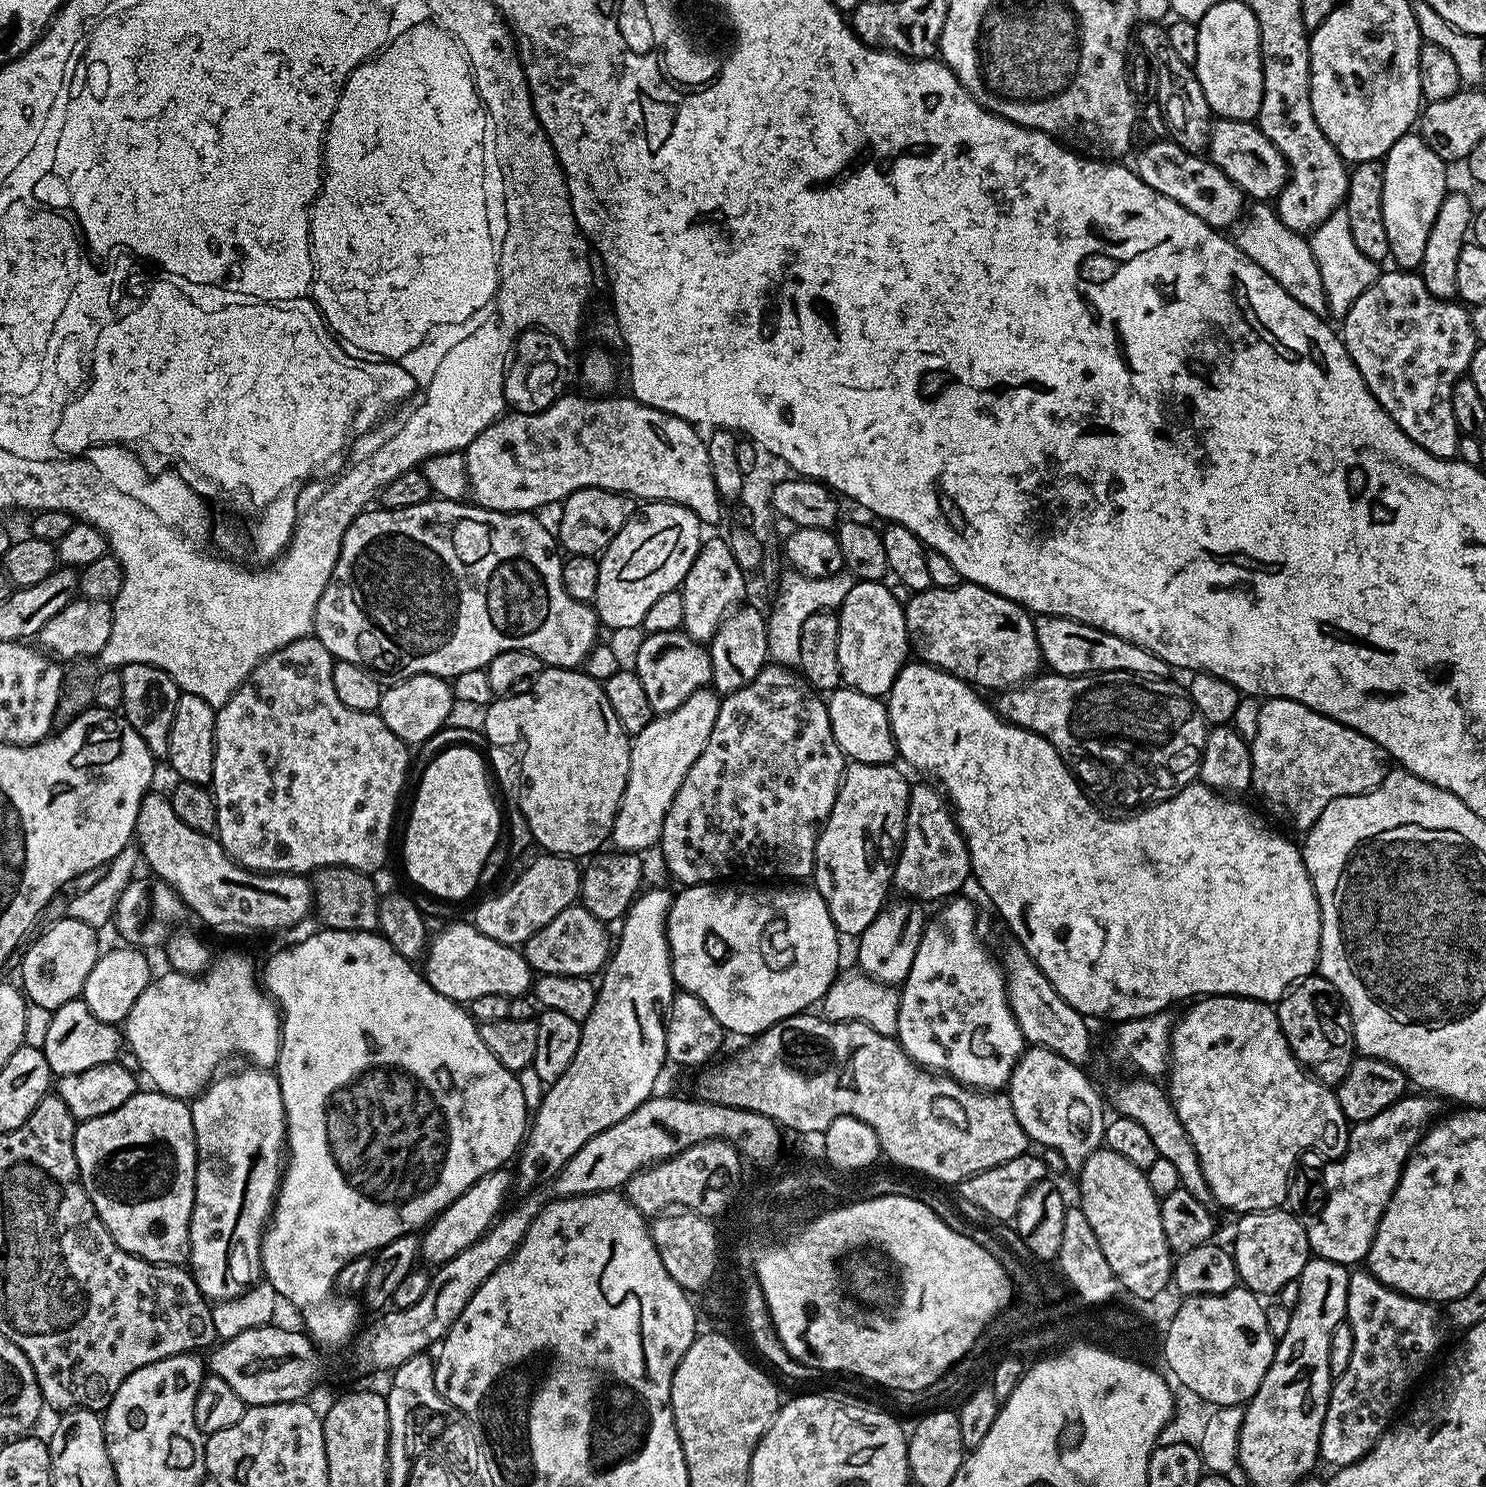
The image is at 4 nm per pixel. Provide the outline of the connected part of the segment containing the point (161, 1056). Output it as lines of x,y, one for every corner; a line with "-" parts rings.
232,952
229,956
213,959
212,967
202,976
187,976
181,972
171,970
165,971
165,976
157,975
152,983
146,986
146,990
142,990
142,994
138,994
138,1002
134,1002
134,1007
130,1009
130,1014
125,1018
122,1025
122,1036
126,1041
127,1047
138,1058
140,1063
140,1072
148,1075
152,1079
151,1087
158,1092
165,1092
167,1096
177,1096
180,1100
188,1102
200,1095
205,1088
208,1087
213,1079
216,1067
223,1060
228,1060
231,1056
245,1056
249,1065
271,1069
280,1058
280,1037
282,1035
282,1013
275,1000
268,995
267,991
262,987
261,981
258,979
258,968
255,968
250,961
238,953

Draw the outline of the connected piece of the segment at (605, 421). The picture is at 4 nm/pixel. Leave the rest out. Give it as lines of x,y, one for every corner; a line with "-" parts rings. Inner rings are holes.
563,394
558,396
556,401
548,409
540,413
522,413
515,410
494,421
464,452
466,466
468,467
468,487
470,496
479,507
489,508
495,512
526,512
535,513
535,508
540,508
543,504
559,505
570,494
574,494
583,488
601,488
607,492
620,492
623,496
630,496
640,502
663,502
666,504
680,504
684,508
689,508
694,515
699,518
701,525
716,524
720,520
720,507
722,501
718,490
714,486
714,478
710,470
710,458
706,455
706,440
703,435
699,436
697,429
688,421
671,416
669,412
663,412
657,408
647,408
645,404
638,403
635,398
628,400
604,400
608,398
592,398
587,400
584,396
570,396

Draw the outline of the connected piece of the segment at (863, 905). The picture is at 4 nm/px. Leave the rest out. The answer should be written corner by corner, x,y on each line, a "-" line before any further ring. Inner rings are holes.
849,763
840,780
840,789
828,819
824,821
820,837
816,843
816,867
814,869
814,886
830,910
837,933
841,937
858,938
878,918
886,901
889,899
892,871
896,868
896,858
900,854
900,843
904,840
906,810
910,780
892,764
858,764

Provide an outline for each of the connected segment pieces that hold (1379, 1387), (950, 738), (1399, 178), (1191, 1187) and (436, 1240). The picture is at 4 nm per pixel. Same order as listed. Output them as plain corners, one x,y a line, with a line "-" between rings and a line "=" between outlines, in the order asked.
1361,1270
1361,1272
1353,1271
1348,1277
1348,1293
1346,1294
1346,1322
1350,1326
1350,1334
1354,1334
1354,1354
1350,1354
1350,1362
1346,1365
1346,1370
1342,1375
1335,1377
1332,1381
1332,1389
1330,1390
1330,1402
1326,1406
1326,1418
1322,1422
1322,1434
1320,1435
1320,1455
1319,1459
1329,1464
1329,1469
1345,1468
1354,1462
1361,1460
1363,1456
1369,1452
1373,1446
1380,1441
1380,1435
1387,1432
1390,1425
1397,1419
1396,1411
1400,1408
1400,1403
1408,1396
1408,1391
1412,1388
1412,1383
1423,1374
1428,1368
1428,1363
1432,1360
1432,1355
1440,1348
1440,1320
1442,1324
1442,1316
1436,1313
1437,1305
1435,1303
1419,1300
1413,1296
1407,1296
1401,1292
1395,1292
1390,1286
1386,1286
1382,1282
1378,1282
1378,1278
1374,1278
1371,1272
=
909,662
909,663
907,663
907,664
905,664
905,666
904,666
904,668
903,668
903,669
902,669
902,670
901,670
901,672
900,672
900,673
899,673
899,674
898,674
898,678
897,678
897,679
896,679
896,681
895,681
895,682
894,682
894,686
893,686
893,687
892,687
892,688
891,688
891,689
890,689
890,690
889,690
889,691
888,691
888,694
887,694
887,697
886,697
886,703
887,703
887,706
888,706
888,717
889,717
889,718
890,718
890,730
891,730
891,731
892,731
892,737
893,737
893,738
894,738
894,742
895,742
895,743
896,743
896,750
897,750
897,753
898,753
898,756
899,756
899,759
900,759
900,760
901,760
901,761
902,761
902,760
903,760
903,759
904,759
904,760
905,760
905,762
906,762
906,763
908,763
908,764
909,764
909,766
910,766
910,767
912,767
912,768
917,768
917,770
918,770
918,771
920,771
920,772
929,772
929,774
930,774
930,775
932,775
932,776
933,776
933,777
932,777
932,776
929,776
929,777
931,777
931,779
932,779
932,780
933,780
933,781
935,781
935,783
936,783
936,784
937,784
937,785
939,785
939,787
940,787
940,788
941,788
941,789
942,789
942,791
943,791
943,793
944,793
944,795
945,795
945,797
947,797
947,799
948,799
948,800
949,800
949,801
950,801
950,807
951,807
951,809
952,809
952,811
953,811
953,813
954,813
954,819
955,819
955,821
956,821
956,824
957,824
957,826
958,826
958,827
959,827
959,828
960,828
960,835
961,835
961,836
963,836
963,837
964,837
964,839
965,839
965,840
967,840
967,842
968,842
968,853
969,853
969,854
970,854
970,862
971,862
971,863
972,863
972,876
973,876
973,877
974,877
974,880
977,880
977,882
978,882
978,883
980,883
980,888
981,888
981,890
982,890
982,891
984,891
984,892
985,892
985,894
986,894
986,895
988,895
988,900
989,900
989,902
990,902
990,903
992,903
992,904
993,904
993,906
994,906
994,907
996,907
996,912
997,912
997,914
998,914
998,915
1000,915
1000,916
1001,916
1001,918
1002,918
1002,919
1004,919
1004,920
1005,920
1005,922
1006,922
1006,923
1008,923
1008,928
1007,928
1007,931
1008,931
1008,932
1009,932
1009,933
1011,933
1011,935
1013,935
1013,936
1015,936
1015,937
1016,937
1016,940
1017,940
1017,941
1018,941
1018,942
1019,942
1019,943
1020,943
1020,944
1021,944
1021,945
1022,945
1022,946
1023,946
1023,948
1024,948
1024,949
1025,949
1025,950
1026,950
1026,954
1030,954
1030,958
1031,958
1031,959
1032,959
1032,961
1033,961
1033,962
1035,962
1035,963
1036,963
1036,965
1037,965
1037,966
1038,966
1038,970
1042,970
1042,974
1043,974
1043,975
1044,975
1044,976
1045,976
1045,977
1046,977
1046,978
1047,978
1047,979
1048,979
1048,981
1049,981
1049,982
1050,982
1050,986
1054,986
1054,990
1058,990
1058,994
1059,994
1059,995
1060,995
1060,997
1061,997
1061,998
1063,998
1063,1000
1064,1000
1064,1001
1066,1001
1066,1003
1068,1003
1068,1004
1069,1004
1069,1006
1071,1006
1071,1007
1072,1007
1072,1008
1073,1008
1073,1010
1075,1010
1075,1011
1076,1011
1076,1012
1078,1012
1078,1013
1080,1013
1080,1015
1081,1015
1081,1016
1083,1016
1083,1017
1085,1017
1085,1018
1093,1018
1093,1017
1092,1017
1092,1016
1097,1016
1097,1018
1098,1018
1098,1019
1100,1019
1100,1020
1108,1020
1108,1021
1107,1021
1107,1022
1119,1022
1119,1021
1122,1021
1122,1020
1129,1020
1129,1019
1130,1019
1130,1018
1142,1018
1142,1017
1143,1017
1143,1016
1149,1016
1149,1015
1150,1015
1150,1014
1154,1014
1154,1013
1155,1013
1155,1012
1163,1012
1163,1011
1165,1011
1165,1010
1168,1010
1168,1009
1171,1009
1171,1008
1172,1008
1172,1007
1173,1007
1173,1006
1172,1006
1172,1005
1171,1005
1171,1004
1176,1004
1176,1003
1178,1003
1178,1002
1179,1002
1179,1000
1184,1000
1184,1001
1183,1001
1183,1002
1188,1002
1188,1001
1191,1001
1191,1000
1192,1000
1192,999
1193,999
1193,998
1203,998
1203,997
1205,997
1205,996
1245,996
1245,997
1246,997
1246,998
1250,998
1250,999
1251,999
1251,1000
1263,1000
1263,1001
1265,1001
1265,1002
1275,1002
1275,1001
1277,1001
1277,1000
1280,1000
1280,999
1282,999
1282,998
1283,998
1283,996
1284,996
1284,993
1285,993
1285,992
1287,992
1287,991
1289,991
1289,989
1291,989
1291,988
1292,988
1292,987
1293,987
1293,985
1295,985
1295,984
1296,984
1296,983
1297,983
1297,982
1300,982
1300,981
1303,981
1303,980
1300,980
1300,979
1302,979
1302,978
1303,978
1303,976
1308,976
1308,975
1310,975
1310,974
1311,974
1311,972
1313,972
1313,973
1315,973
1315,972
1316,972
1316,971
1317,971
1317,968
1318,968
1318,961
1319,961
1319,958
1320,958
1320,903
1319,903
1319,902
1318,902
1318,898
1317,898
1317,897
1316,897
1316,891
1315,891
1315,890
1314,890
1314,886
1313,886
1313,885
1312,885
1312,879
1311,879
1311,878
1309,878
1309,876
1308,876
1308,871
1307,871
1307,870
1306,870
1306,866
1305,866
1305,865
1304,865
1304,854
1303,854
1303,851
1302,851
1302,848
1301,848
1301,845
1300,845
1300,844
1299,844
1299,843
1297,843
1297,841
1296,841
1296,844
1295,844
1295,842
1294,842
1294,841
1292,841
1292,840
1287,840
1287,838
1286,838
1286,837
1284,837
1284,836
1283,836
1283,834
1284,834
1284,835
1285,835
1285,833
1284,833
1284,832
1283,832
1283,831
1280,831
1280,830
1277,830
1277,829
1276,829
1276,828
1275,828
1275,827
1272,827
1272,828
1273,828
1273,829
1272,829
1272,828
1268,828
1268,824
1269,824
1269,821
1268,821
1268,820
1267,820
1267,819
1265,819
1265,817
1264,817
1264,816
1263,816
1263,815
1261,815
1261,813
1260,813
1260,812
1259,812
1259,811
1257,811
1257,812
1258,812
1258,813
1256,813
1256,812
1251,812
1251,810
1250,810
1250,809
1248,809
1248,808
1247,808
1247,806
1246,806
1246,805
1244,805
1244,804
1243,804
1243,802
1242,802
1242,801
1240,801
1240,800
1243,800
1243,799
1240,799
1240,798
1233,798
1233,797
1232,797
1232,796
1231,796
1231,795
1228,795
1228,794
1221,794
1221,793
1218,793
1218,792
1216,792
1216,791
1214,791
1214,790
1213,790
1213,789
1212,789
1212,788
1208,788
1208,787
1207,787
1207,786
1206,786
1206,785
1205,785
1205,784
1202,784
1202,783
1199,783
1199,782
1189,782
1189,783
1187,783
1187,784
1185,784
1185,785
1183,785
1183,787
1181,787
1181,788
1180,788
1180,789
1179,789
1179,790
1176,790
1176,791
1173,791
1173,792
1172,792
1172,793
1171,793
1171,795
1169,795
1169,796
1172,796
1172,795
1173,795
1173,796
1172,796
1172,797
1170,797
1170,798
1169,798
1169,800
1164,800
1164,801
1162,801
1162,802
1161,802
1161,804
1156,804
1156,803
1153,803
1153,804
1152,804
1152,805
1151,805
1151,806
1148,806
1148,807
1152,807
1152,806
1153,806
1153,808
1148,808
1148,809
1146,809
1146,810
1145,810
1145,812
1140,812
1140,811
1137,811
1137,812
1136,812
1136,813
1135,813
1135,814
1132,814
1132,815
1136,815
1136,814
1137,814
1137,816
1132,816
1132,817
1130,817
1130,818
1129,818
1129,820
1111,820
1111,818
1110,818
1110,817
1108,817
1108,816
1111,816
1111,815
1108,815
1108,814
1105,814
1105,813
1104,813
1104,812
1103,812
1103,811
1101,811
1101,809
1100,809
1100,808
1099,808
1099,807
1097,807
1097,805
1096,805
1096,804
1095,804
1095,803
1093,803
1093,801
1091,801
1091,800
1089,800
1089,799
1088,799
1088,797
1087,797
1087,795
1086,795
1086,793
1085,793
1085,791
1084,791
1084,789
1083,789
1083,787
1082,787
1082,785
1081,785
1081,783
1080,783
1080,781
1079,781
1079,780
1077,780
1077,779
1076,779
1076,777
1075,777
1075,775
1074,775
1074,773
1073,773
1073,771
1072,771
1072,769
1071,769
1071,767
1069,767
1069,765
1068,765
1068,764
1067,764
1067,763
1066,763
1066,760
1065,760
1065,757
1064,757
1064,756
1063,756
1063,755
1061,755
1061,753
1059,753
1059,752
1057,752
1057,751
1056,751
1056,748
1055,748
1055,746
1054,746
1054,745
1053,745
1053,744
1051,744
1051,742
1049,742
1049,740
1047,740
1047,739
1046,739
1046,738
1042,738
1042,737
1041,737
1041,736
1039,736
1039,735
1038,735
1038,734
1034,734
1034,733
1033,733
1033,732
1031,732
1031,731
1030,731
1030,730
1026,730
1026,729
1025,729
1025,728
1019,728
1019,727
1018,727
1018,726
1017,726
1017,724
1009,724
1009,723
1008,723
1008,721
1007,721
1007,720
1003,720
1003,718
1001,718
1001,717
1000,717
1000,713
999,713
999,712
997,712
997,711
996,711
996,709
995,709
995,707
993,707
993,705
992,705
992,704
991,704
991,703
989,703
989,704
987,704
987,702
986,702
986,701
984,701
984,700
983,700
983,698
982,698
982,697
980,697
980,696
979,696
979,695
980,695
980,696
983,696
983,695
981,695
981,693
980,693
980,692
979,692
979,691
977,691
977,689
976,689
976,688
975,688
975,687
973,687
973,685
970,685
970,684
968,684
968,683
967,683
967,682
965,682
965,681
964,681
964,680
960,680
960,679
959,679
959,678
957,678
957,677
956,677
956,676
952,676
952,675
951,675
951,674
949,674
949,672
944,672
944,671
942,671
942,670
941,670
941,669
940,669
940,668
936,668
936,667
934,667
934,666
933,666
933,665
932,665
932,664
926,664
926,663
923,663
923,662
=
1409,134
1398,138
1383,157
1382,171
1382,222
1386,222
1386,238
1390,238
1390,260
1397,269
1416,270
1426,254
1426,238
1430,238
1430,226
1438,218
1438,210
1450,191
1446,161
1438,158
1424,137
=
1132,1078
1132,1081
1122,1081
1112,1092
1112,1104
1116,1107
1115,1115
1134,1118
1134,1122
1139,1122
1146,1130
1146,1134
1154,1138
1156,1155
1166,1158
1166,1162
1174,1162
1174,1166
1178,1169
1180,1187
1194,1194
1198,1202
1211,1205
1213,1203
1212,1191
1210,1186
1206,1186
1200,1159
1193,1148
1193,1143
1190,1142
1190,1136
1186,1134
1172,1101
1168,1098
1167,1091
1156,1084
1159,1083
1152,1078
=
502,1167
478,1178
474,1186
467,1188
462,1195
454,1198
454,1202
450,1202
450,1206
446,1206
446,1210
438,1213
436,1219
427,1225
426,1231
420,1236
419,1259
423,1263
425,1260
426,1263
432,1264
431,1266
439,1266
450,1262
450,1258
462,1254
462,1250
478,1242
480,1237
496,1223
505,1207
504,1199
507,1198
512,1184
514,1188
513,1173
511,1176
508,1171
507,1167

